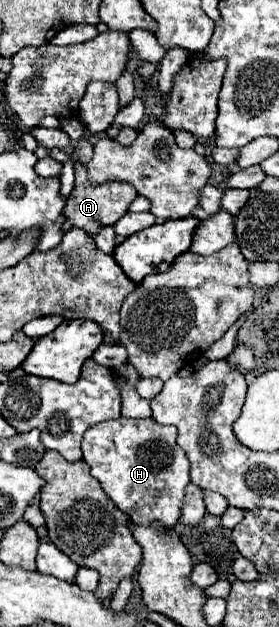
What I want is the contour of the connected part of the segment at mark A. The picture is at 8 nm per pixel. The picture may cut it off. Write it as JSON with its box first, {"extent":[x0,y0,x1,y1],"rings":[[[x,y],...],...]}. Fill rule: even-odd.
{"extent":[63,161,137,237],"rings":[[[77,161],[75,163],[75,187],[71,195],[65,199],[63,217],[71,227],[83,229],[85,233],[93,237],[95,233],[99,233],[101,227],[115,225],[115,221],[121,219],[129,211],[129,205],[135,197],[137,197],[137,191],[129,183],[121,183],[121,181],[105,181],[99,185],[91,183],[87,177],[87,167],[81,161]]]}

